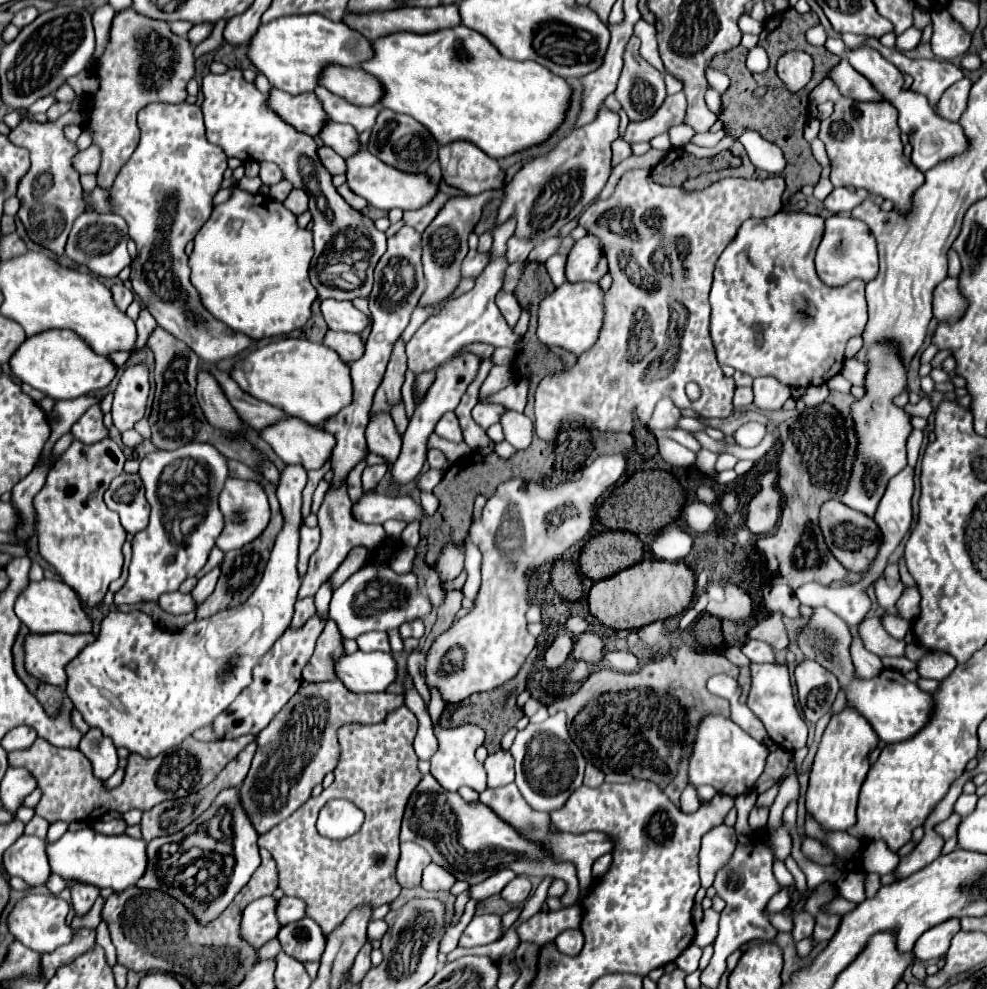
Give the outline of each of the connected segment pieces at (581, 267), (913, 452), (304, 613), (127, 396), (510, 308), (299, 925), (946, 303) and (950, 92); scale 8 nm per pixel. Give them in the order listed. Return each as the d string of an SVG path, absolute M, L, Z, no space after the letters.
M587 235L575 243L567 257L567 281L599 281L607 273L607 259L601 241Z
M918 431L917 435L910 435L907 440L907 463L915 467L920 455L920 449L923 441L923 432Z
M305 597L305 599L299 599L295 603L295 615L293 615L293 625L299 627L303 625L303 621L307 621L307 617L311 617L311 613L315 613L315 599L313 597Z
M139 363L139 365L127 367L115 389L113 409L111 409L113 425L119 429L119 433L133 429L135 423L143 419L145 407L147 407L147 395L149 395L147 365Z
M499 291L497 297L495 297L495 303L497 303L501 315L505 317L505 321L507 321L511 327L515 327L515 323L517 323L519 317L521 317L521 307L519 307L517 299L515 299L511 293Z
M309 917L283 925L277 937L283 945L283 951L301 963L319 961L327 945L327 937L323 935L323 929Z
M947 277L941 281L939 289L935 289L935 301L933 301L933 317L941 323L955 323L963 317L967 311L967 299L959 291L959 281L953 277Z
M961 79L955 85L951 85L947 89L947 93L943 93L941 101L939 101L939 117L943 119L951 119L951 121L959 121L959 117L963 115L963 111L967 109L967 97L971 91L971 81L969 79Z

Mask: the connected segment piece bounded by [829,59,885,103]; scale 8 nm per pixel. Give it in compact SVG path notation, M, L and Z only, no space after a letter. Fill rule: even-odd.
M841 59L841 63L833 69L833 73L829 73L829 77L839 85L843 97L849 97L853 101L867 101L867 103L885 101L883 95L871 85L871 81L867 81L861 73L855 73L855 69L847 65L847 59Z

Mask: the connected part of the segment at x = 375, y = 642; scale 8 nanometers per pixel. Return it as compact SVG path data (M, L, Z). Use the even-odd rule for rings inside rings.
M365 633L357 639L357 645L361 651L391 651L389 647L389 635L387 633Z

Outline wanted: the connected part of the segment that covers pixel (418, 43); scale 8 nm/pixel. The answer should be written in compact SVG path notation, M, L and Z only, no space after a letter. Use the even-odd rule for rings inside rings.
M465 25L427 35L407 31L393 33L377 39L373 49L375 57L363 63L361 69L379 77L379 81L385 85L385 101L381 107L413 117L431 131L439 145L469 141L493 159L511 157L519 151L543 145L563 125L571 105L573 87L563 77L551 73L547 67L535 61L519 63L503 57L485 35L471 33L471 29Z

